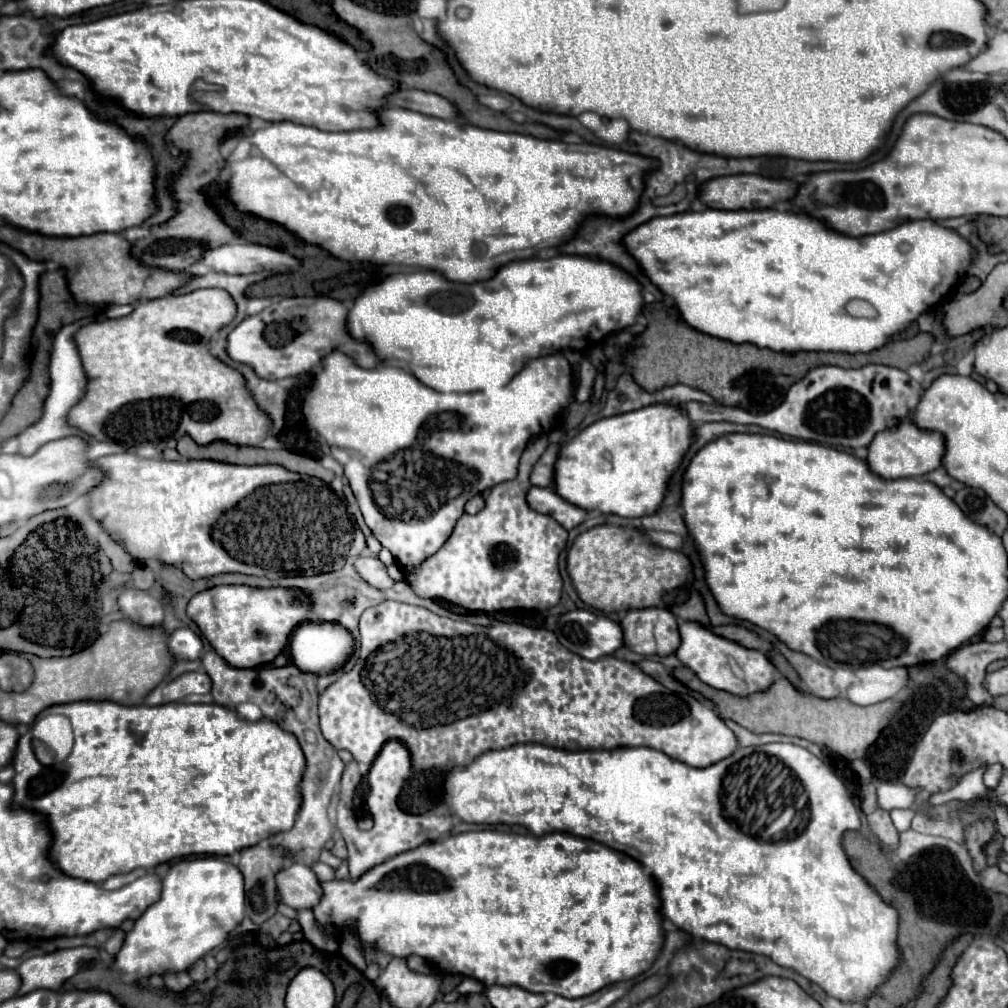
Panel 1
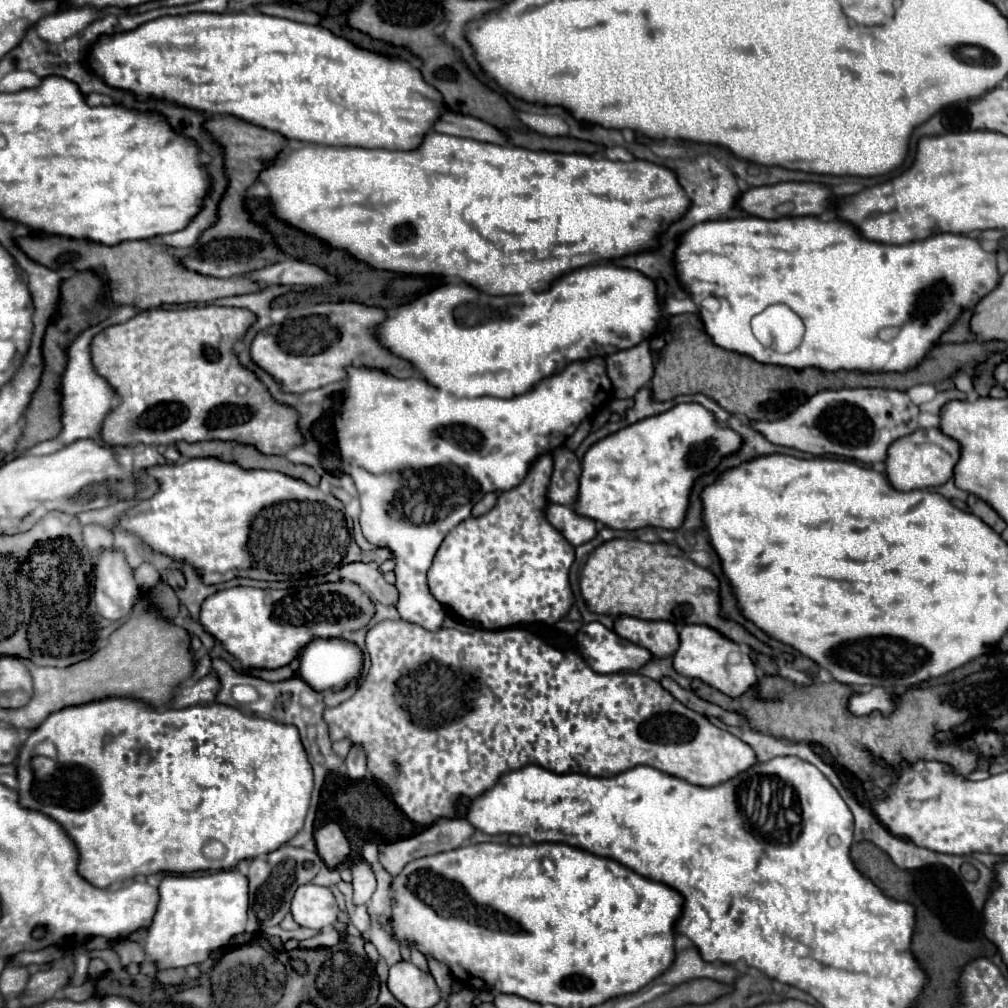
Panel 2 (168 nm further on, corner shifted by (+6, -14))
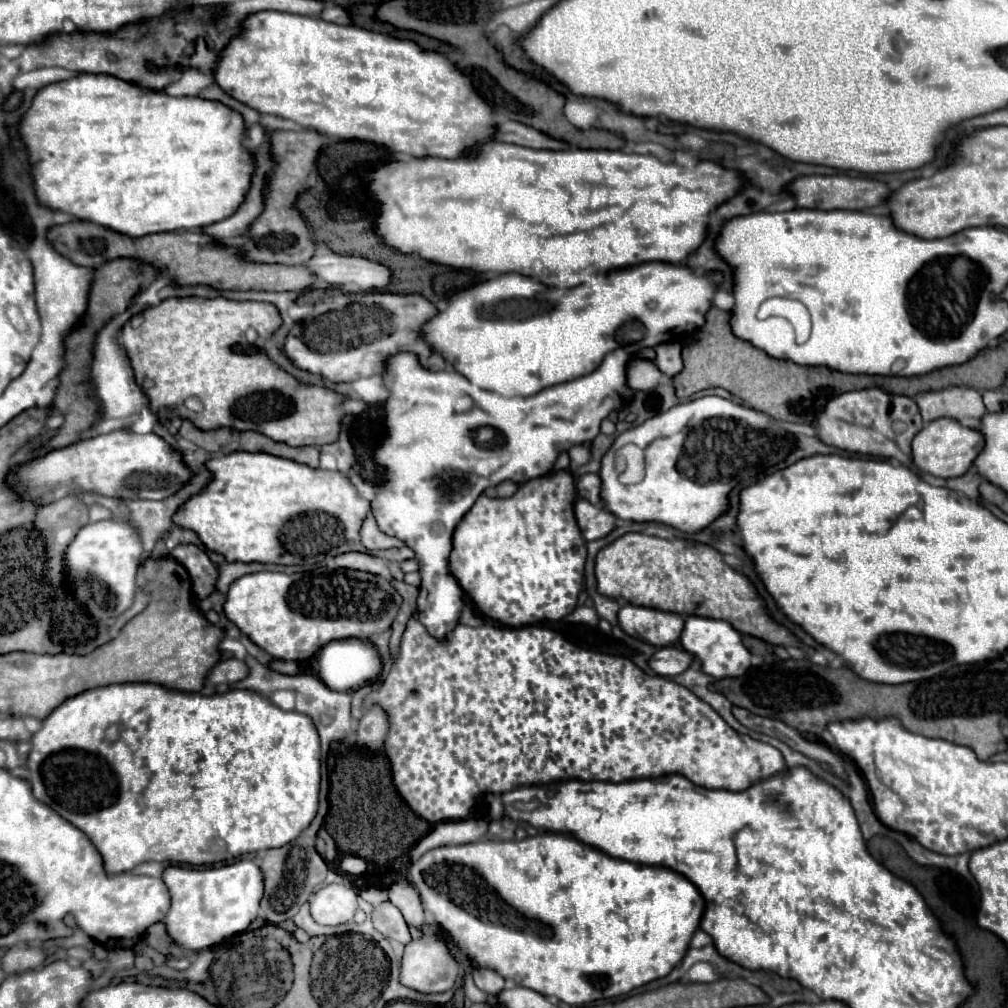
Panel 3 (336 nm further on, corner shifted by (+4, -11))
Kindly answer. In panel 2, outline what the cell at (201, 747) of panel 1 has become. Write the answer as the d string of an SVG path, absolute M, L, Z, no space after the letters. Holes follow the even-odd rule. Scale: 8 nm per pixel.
M103 698L103 700L95 700L95 702L87 702L87 704L79 704L79 706L69 706L69 708L63 708L59 712L53 712L36 730L34 730L27 742L23 744L21 748L21 754L19 754L19 764L17 764L17 778L19 778L19 796L21 796L21 806L25 808L31 808L31 810L41 810L43 814L51 816L53 820L57 820L65 830L67 834L73 838L73 842L77 844L77 850L79 850L79 856L81 856L81 862L79 862L79 874L89 880L93 886L97 888L107 888L109 884L117 882L117 880L125 880L125 878L131 878L131 876L145 876L147 872L149 874L157 874L157 872L177 872L177 874L191 874L191 872L199 872L201 870L229 870L233 868L239 860L245 860L245 858L255 858L255 856L261 856L261 854L269 854L273 850L277 850L279 846L283 846L285 842L289 842L301 828L303 828L303 820L307 816L307 808L309 808L309 800L311 800L311 790L313 790L313 770L311 770L311 764L307 760L307 754L305 754L305 748L301 744L301 738L299 738L299 730L295 726L289 726L289 724L281 724L281 722L275 722L275 720L269 720L269 718L259 718L259 716L249 716L245 712L241 712L239 708L233 708L233 706L227 706L227 704L205 704L205 706L187 706L187 708L179 708L179 710L155 710L151 708L149 704L141 702L141 700L133 700L133 698ZM111 734L111 744L105 742L105 736ZM39 742L51 742L55 746L55 758L52 758L58 765L57 772L51 776L51 778L37 778L33 774L33 768L31 768L31 758L33 758L33 746L37 746ZM58 759L58 760L57 760ZM73 768L75 768L75 778L73 778ZM73 788L75 788L75 794L73 794Z

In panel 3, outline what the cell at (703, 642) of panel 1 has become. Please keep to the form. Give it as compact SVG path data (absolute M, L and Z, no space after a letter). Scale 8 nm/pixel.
M689 617L681 633L681 645L687 653L695 655L701 661L701 671L711 677L741 677L751 667L751 653L741 641L741 633L735 631L727 621L707 619L707 617Z

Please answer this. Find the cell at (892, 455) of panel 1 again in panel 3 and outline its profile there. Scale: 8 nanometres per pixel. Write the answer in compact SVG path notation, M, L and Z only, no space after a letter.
M935 419L927 423L911 441L911 453L913 453L913 463L921 473L929 473L933 477L943 477L943 479L953 479L963 475L971 465L977 453L983 449L983 435L977 433L975 429L963 427L953 419Z

